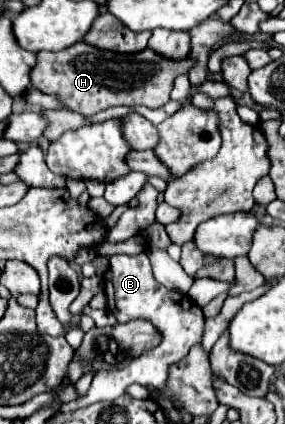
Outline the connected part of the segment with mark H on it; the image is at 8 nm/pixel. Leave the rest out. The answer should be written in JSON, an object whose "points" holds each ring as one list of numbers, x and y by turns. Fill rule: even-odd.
{"points":[[77,42,59,52,37,52,35,58,35,66,29,74,31,86,57,96,67,110,83,116,95,116,113,106,161,108,169,102,173,78,191,68,189,58,183,58,181,62,165,62,165,58,157,58,149,48,137,54,115,54,95,50,95,46,85,42]]}

